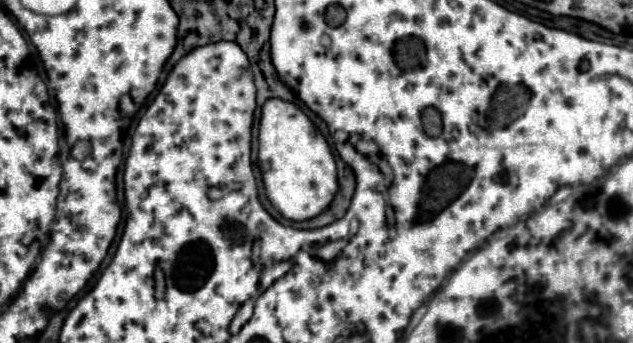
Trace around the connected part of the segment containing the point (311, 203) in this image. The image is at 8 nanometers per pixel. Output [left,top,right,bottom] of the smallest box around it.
[258,98,339,222]

